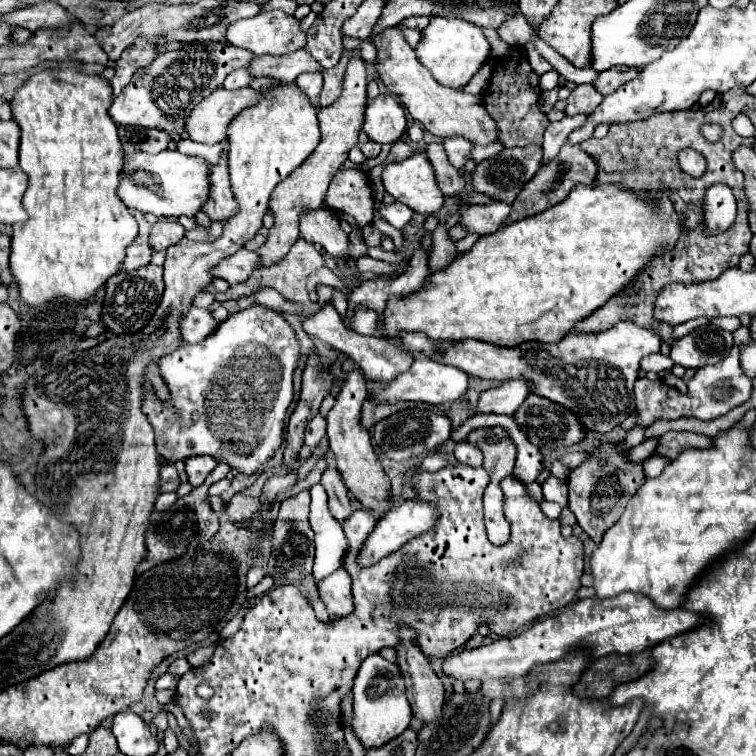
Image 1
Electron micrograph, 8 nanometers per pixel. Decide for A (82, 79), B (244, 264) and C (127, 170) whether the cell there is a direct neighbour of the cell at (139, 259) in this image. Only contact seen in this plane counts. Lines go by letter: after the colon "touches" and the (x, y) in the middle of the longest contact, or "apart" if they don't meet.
A: touches (125, 254)
B: apart
C: apart

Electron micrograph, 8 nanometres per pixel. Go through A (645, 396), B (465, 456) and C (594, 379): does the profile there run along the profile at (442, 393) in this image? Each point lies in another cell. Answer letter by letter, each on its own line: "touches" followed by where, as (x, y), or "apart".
A: apart
B: apart
C: touches (445, 363)

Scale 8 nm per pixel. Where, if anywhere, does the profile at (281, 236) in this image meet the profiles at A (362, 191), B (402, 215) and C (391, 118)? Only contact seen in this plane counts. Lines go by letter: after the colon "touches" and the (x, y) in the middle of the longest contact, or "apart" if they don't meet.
A: touches (329, 184)
B: apart
C: touches (363, 116)

